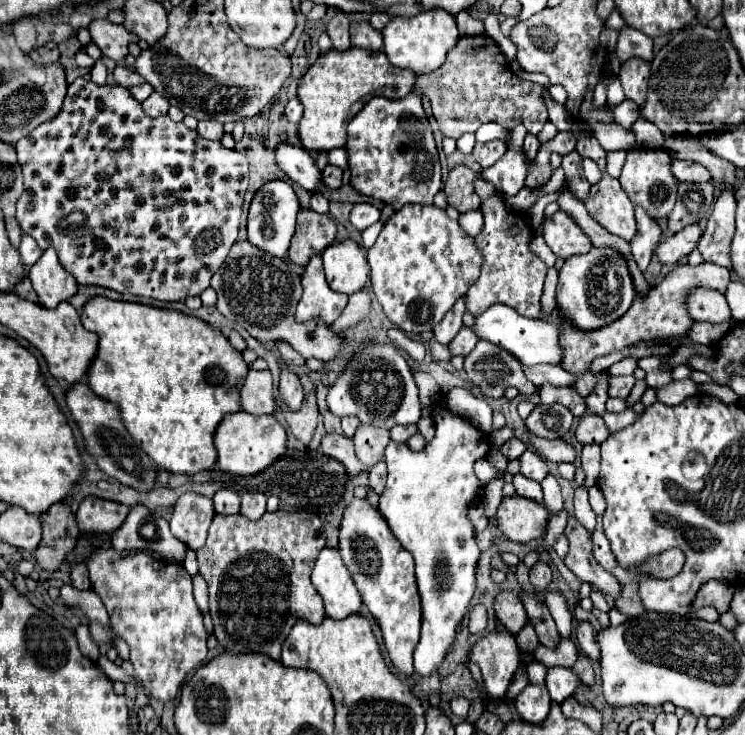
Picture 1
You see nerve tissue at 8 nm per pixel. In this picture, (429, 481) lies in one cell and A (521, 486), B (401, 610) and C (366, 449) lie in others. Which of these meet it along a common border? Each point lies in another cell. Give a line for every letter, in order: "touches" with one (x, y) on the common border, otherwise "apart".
A: apart
B: touches (415, 579)
C: touches (385, 448)

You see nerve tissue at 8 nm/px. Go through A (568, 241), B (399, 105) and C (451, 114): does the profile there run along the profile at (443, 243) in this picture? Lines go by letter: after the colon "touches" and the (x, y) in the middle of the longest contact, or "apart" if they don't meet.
A: apart
B: touches (414, 203)
C: apart

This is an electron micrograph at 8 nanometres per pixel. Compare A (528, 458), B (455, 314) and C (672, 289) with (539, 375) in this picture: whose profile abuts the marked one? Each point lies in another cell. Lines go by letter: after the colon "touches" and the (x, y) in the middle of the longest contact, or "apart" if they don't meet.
A: apart
B: apart
C: touches (567, 372)

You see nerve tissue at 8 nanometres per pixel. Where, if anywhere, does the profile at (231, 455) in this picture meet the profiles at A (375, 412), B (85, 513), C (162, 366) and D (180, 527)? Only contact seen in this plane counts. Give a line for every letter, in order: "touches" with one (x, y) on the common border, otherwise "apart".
A: apart
B: apart
C: touches (214, 431)
D: apart

